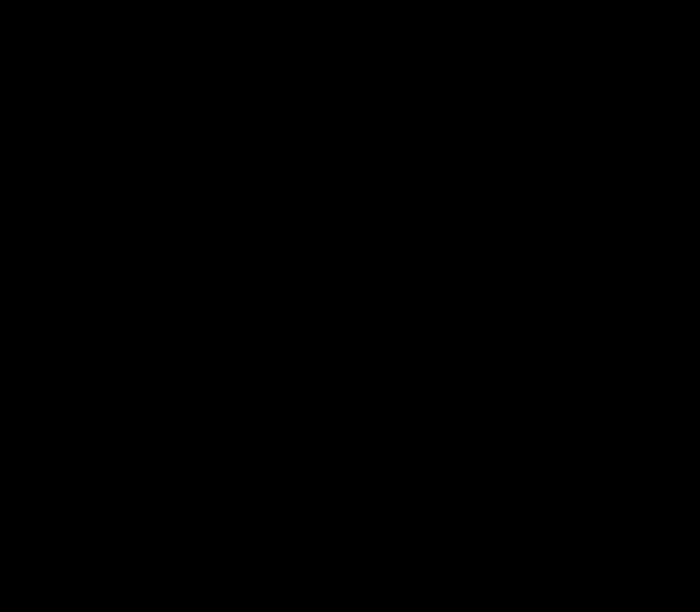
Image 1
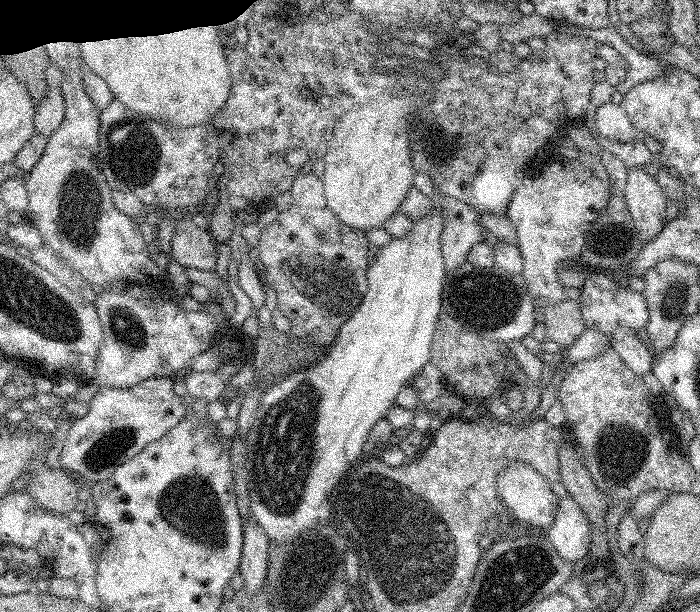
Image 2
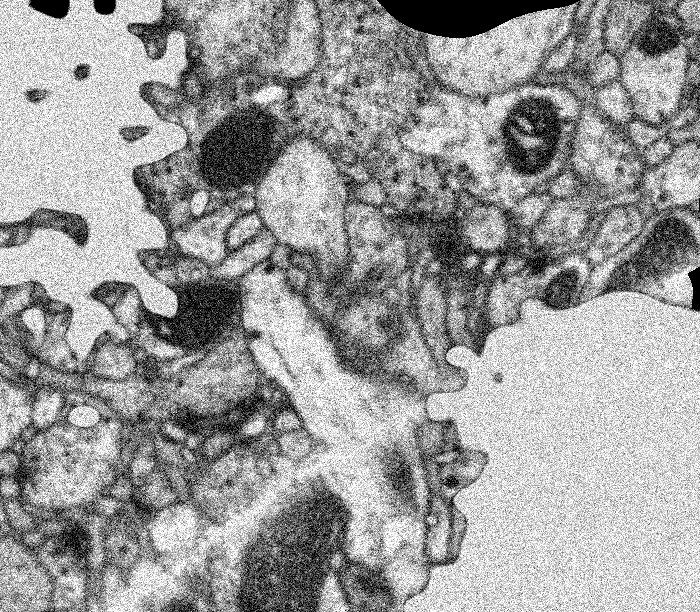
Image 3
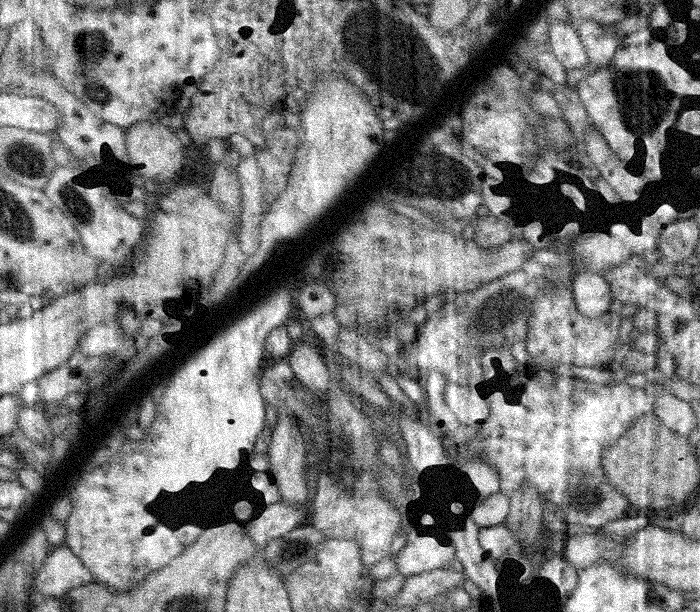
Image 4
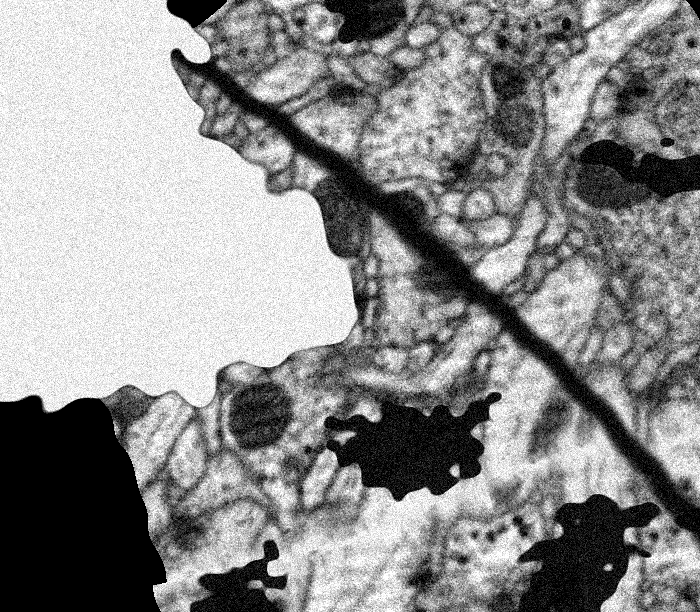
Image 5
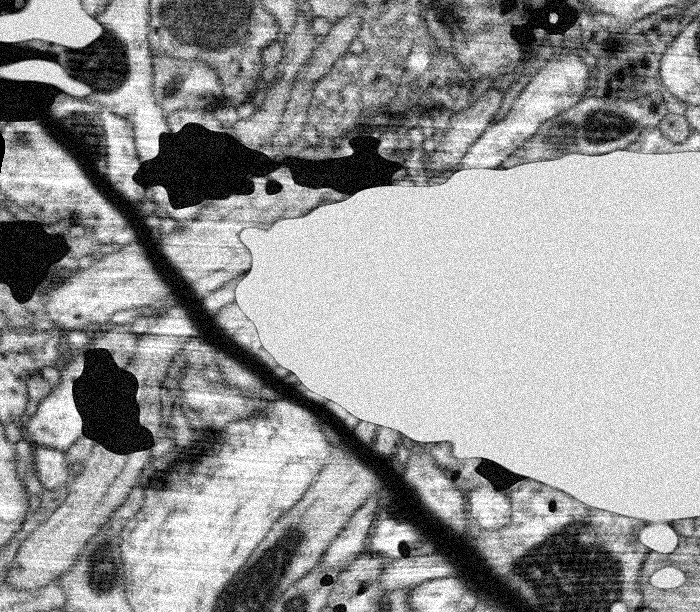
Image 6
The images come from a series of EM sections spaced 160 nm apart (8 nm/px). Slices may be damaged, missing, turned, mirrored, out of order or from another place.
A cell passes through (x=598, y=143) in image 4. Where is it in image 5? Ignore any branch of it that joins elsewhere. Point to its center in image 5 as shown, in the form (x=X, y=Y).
(x=293, y=75)

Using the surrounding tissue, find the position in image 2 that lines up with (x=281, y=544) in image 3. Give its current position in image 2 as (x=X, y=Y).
(x=401, y=521)

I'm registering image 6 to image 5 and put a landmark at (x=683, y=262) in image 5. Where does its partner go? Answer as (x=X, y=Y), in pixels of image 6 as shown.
(x=352, y=75)

